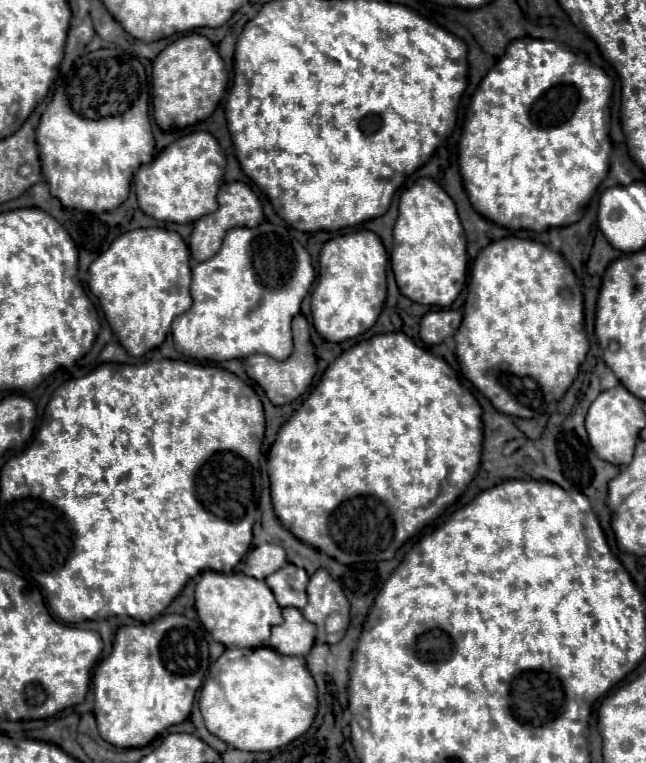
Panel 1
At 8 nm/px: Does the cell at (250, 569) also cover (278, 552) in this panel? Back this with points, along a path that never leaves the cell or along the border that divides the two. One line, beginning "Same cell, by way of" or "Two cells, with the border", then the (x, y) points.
Same cell, by way of (263, 567)

